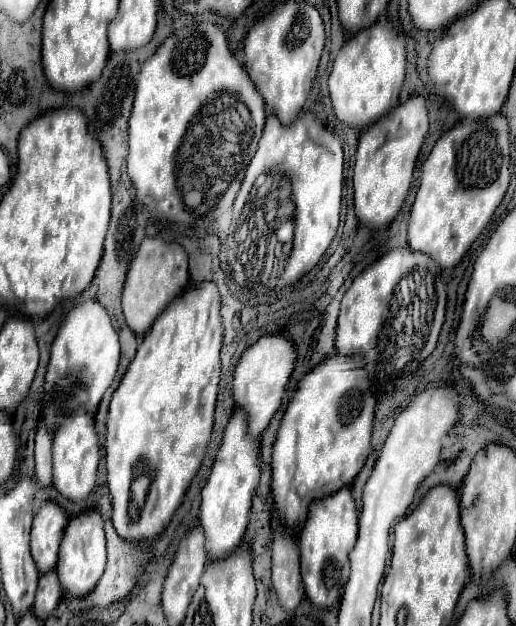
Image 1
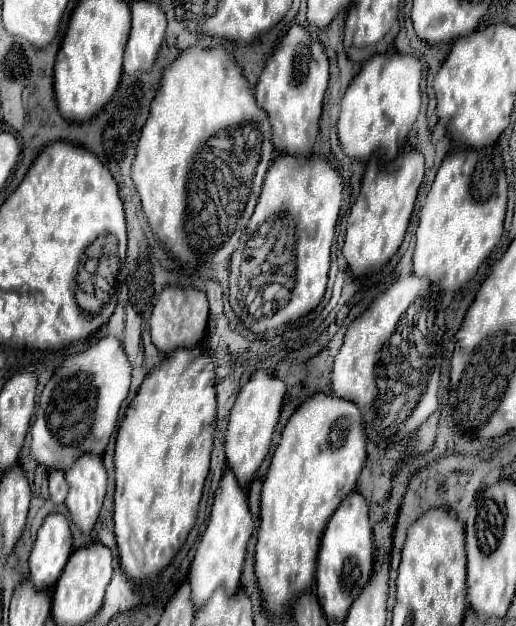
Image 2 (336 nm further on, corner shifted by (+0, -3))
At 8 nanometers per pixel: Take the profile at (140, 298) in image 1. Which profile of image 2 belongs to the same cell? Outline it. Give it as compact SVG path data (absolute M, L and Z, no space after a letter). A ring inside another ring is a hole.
M166 286L160 292L158 302L148 320L152 342L162 354L170 354L176 348L192 348L204 338L206 320L208 320L208 300L202 290L184 286Z

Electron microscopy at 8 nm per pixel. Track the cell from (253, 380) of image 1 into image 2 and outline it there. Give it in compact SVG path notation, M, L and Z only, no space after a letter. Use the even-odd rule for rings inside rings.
M258 370L250 380L240 388L236 402L230 410L230 422L226 428L226 460L232 466L240 484L248 484L266 458L272 442L274 428L278 424L282 400L284 400L284 382L278 380L270 370Z

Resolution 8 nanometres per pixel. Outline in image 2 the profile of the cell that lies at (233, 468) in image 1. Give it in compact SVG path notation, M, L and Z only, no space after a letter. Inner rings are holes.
M228 468L214 494L210 522L206 526L206 532L202 534L202 540L196 548L196 556L190 566L190 588L192 588L192 600L196 608L202 608L216 588L224 588L228 596L238 590L240 572L246 558L246 546L252 536L252 530L254 530L254 520L248 508L246 490L244 486L238 484L234 472Z

